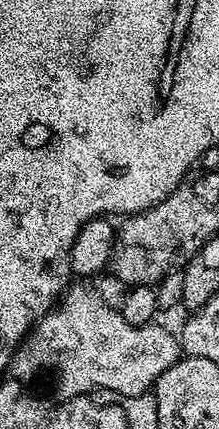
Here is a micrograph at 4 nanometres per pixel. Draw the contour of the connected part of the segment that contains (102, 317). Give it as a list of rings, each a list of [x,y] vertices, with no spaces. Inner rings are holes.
[[[77,281],[73,284],[70,284],[67,289],[64,290],[62,297],[56,302],[56,306],[53,309],[50,309],[49,312],[45,314],[45,316],[39,318],[36,321],[34,328],[30,330],[28,335],[31,336],[31,361],[29,361],[29,371],[27,373],[31,373],[33,369],[38,371],[39,373],[47,371],[55,370],[57,373],[57,393],[55,393],[56,398],[58,400],[63,401],[71,401],[75,397],[86,396],[92,394],[93,387],[97,387],[96,390],[110,390],[114,393],[114,396],[117,397],[139,397],[144,394],[148,394],[157,382],[157,379],[161,375],[159,371],[155,371],[155,355],[145,355],[145,351],[139,347],[137,349],[137,341],[133,341],[133,337],[167,337],[170,334],[170,330],[165,328],[163,325],[159,325],[159,323],[152,323],[148,326],[137,326],[133,324],[129,324],[125,322],[125,319],[116,308],[113,308],[105,303],[103,299],[100,297],[97,290],[89,287],[87,289],[84,285],[84,282]]]

